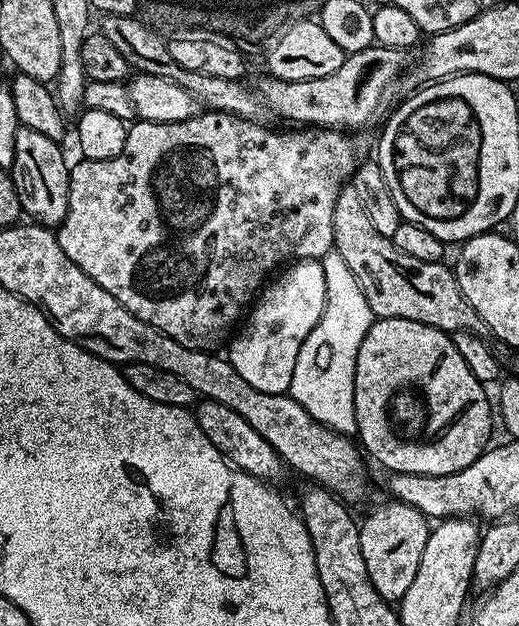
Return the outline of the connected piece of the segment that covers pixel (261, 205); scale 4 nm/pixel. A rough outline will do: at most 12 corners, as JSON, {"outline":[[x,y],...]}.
{"outline":[[206,109],[69,172],[59,248],[192,350],[333,250],[337,128]]}

